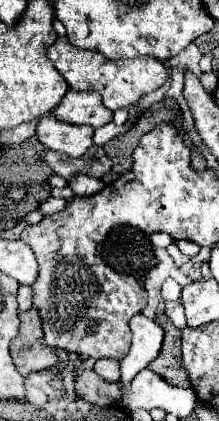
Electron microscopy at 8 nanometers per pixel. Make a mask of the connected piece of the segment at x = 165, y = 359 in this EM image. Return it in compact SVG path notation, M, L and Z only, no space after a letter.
M159 314L155 320L163 326L165 340L163 340L161 354L149 364L149 368L161 374L169 384L183 386L183 388L191 386L189 374L181 364L181 330L175 328L175 324L169 320L167 314Z

